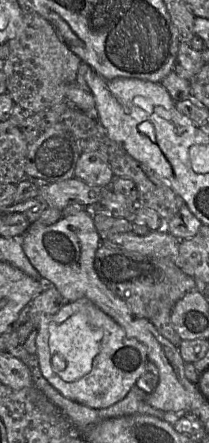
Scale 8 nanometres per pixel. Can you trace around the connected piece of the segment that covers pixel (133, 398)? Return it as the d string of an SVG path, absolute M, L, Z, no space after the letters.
M133 386L122 400L104 409L98 409L98 415L105 420L122 416L146 414L162 419L164 412L153 408L146 402L146 393Z

